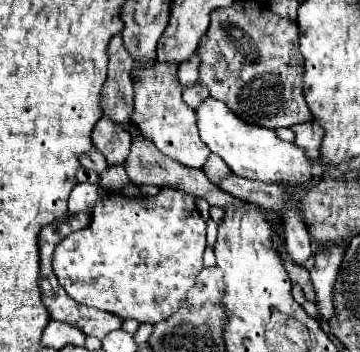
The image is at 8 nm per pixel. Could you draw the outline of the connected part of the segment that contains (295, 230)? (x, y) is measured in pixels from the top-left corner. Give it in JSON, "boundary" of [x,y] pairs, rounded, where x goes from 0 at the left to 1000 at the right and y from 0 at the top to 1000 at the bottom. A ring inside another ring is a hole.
{"boundary":[[[786,594],[781,616],[792,634],[797,713],[825,753],[842,753],[869,724],[853,645],[842,639],[842,622],[831,616],[831,605],[819,605],[819,594]]]}

